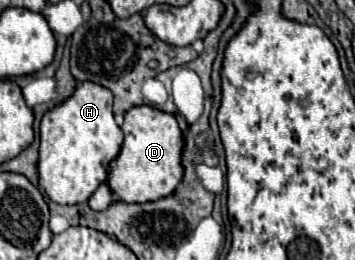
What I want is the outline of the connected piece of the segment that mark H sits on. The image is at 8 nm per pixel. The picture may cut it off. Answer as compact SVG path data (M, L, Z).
M81 82L69 100L43 116L39 136L39 186L57 204L87 202L107 182L109 164L123 144L123 132L113 118L113 94L99 84Z

